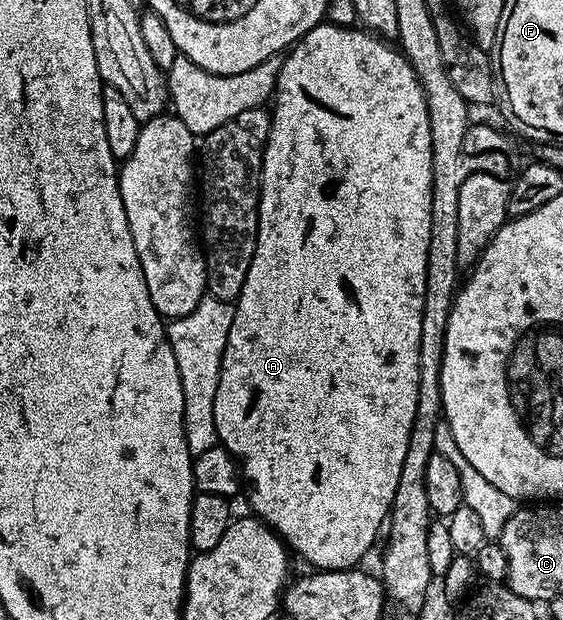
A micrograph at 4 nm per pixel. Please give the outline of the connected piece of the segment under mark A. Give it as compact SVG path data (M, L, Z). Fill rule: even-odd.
M320 24L320 25L318 25L318 26L314 26L314 27L313 27L313 28L312 28L312 29L311 29L311 31L309 31L309 32L308 32L308 33L307 33L307 34L306 34L306 36L304 36L304 37L303 37L303 38L301 38L301 39L299 39L299 41L298 41L298 42L296 42L296 43L295 43L295 45L294 45L294 46L292 46L292 47L290 47L290 50L289 50L289 53L288 53L288 54L287 54L287 55L286 55L286 57L284 57L284 58L283 58L283 59L282 59L282 62L281 62L281 65L280 65L280 67L279 67L279 75L278 75L278 76L277 76L277 84L276 84L276 85L275 85L275 92L274 92L274 95L273 95L273 102L276 102L276 106L275 106L275 110L274 110L274 109L272 109L272 110L271 110L271 111L270 111L270 116L271 116L271 127L270 127L270 128L269 128L269 136L268 136L268 137L267 137L267 143L266 143L266 144L265 144L265 148L264 148L264 149L263 149L263 183L261 183L261 185L260 185L260 186L259 186L259 231L258 231L258 232L257 232L257 248L256 248L256 249L255 249L255 255L254 255L254 256L253 256L253 264L249 264L249 272L248 272L248 273L247 273L247 275L246 275L246 276L245 276L245 288L241 288L241 292L240 292L240 293L239 293L239 297L238 297L238 299L237 299L237 301L236 301L236 302L235 302L235 303L234 303L234 307L235 307L235 315L234 315L234 316L233 316L233 328L229 328L229 340L228 340L228 341L227 341L227 343L226 343L226 344L225 344L225 352L224 352L224 353L223 353L223 359L222 359L222 360L221 360L221 376L220 376L220 377L219 377L219 383L218 383L218 384L217 384L217 400L213 400L213 420L217 420L217 436L218 436L218 437L219 437L219 441L220 441L220 443L221 443L221 445L223 445L223 446L224 446L224 447L225 447L225 449L227 449L227 451L228 451L228 452L230 452L230 454L231 454L231 455L233 455L233 457L234 457L234 458L236 458L236 459L237 459L237 460L241 460L241 474L242 474L242 477L243 477L243 478L244 478L244 479L245 479L245 486L246 486L246 490L247 490L247 486L248 486L248 490L247 490L247 498L248 498L248 500L249 500L249 501L251 501L251 510L250 510L250 513L251 513L251 514L252 514L252 515L254 515L254 517L257 517L257 518L261 518L261 519L263 519L263 521L264 521L264 522L266 522L266 523L267 523L267 525L268 525L268 526L270 526L270 527L271 527L271 529L272 529L272 530L274 530L274 531L275 531L275 533L276 533L276 534L278 534L278 535L279 535L279 537L280 537L280 538L282 538L282 539L283 539L283 541L284 541L284 543L286 543L286 545L287 545L287 546L288 546L288 547L290 547L290 549L291 549L291 550L292 550L292 551L294 551L294 553L295 553L295 550L296 550L296 552L297 552L297 553L299 553L299 554L300 554L300 556L301 556L301 557L303 557L303 558L304 558L304 560L305 560L305 561L307 561L307 562L312 562L312 564L313 564L313 565L315 565L315 566L312 566L312 567L315 567L315 568L318 568L318 569L319 569L319 570L349 570L349 569L352 569L352 568L355 568L355 567L358 567L358 566L359 566L359 565L360 565L360 563L362 563L362 562L359 562L359 561L361 561L361 560L362 560L362 558L363 558L363 557L365 557L365 556L366 556L366 554L367 554L367 553L369 553L369 552L370 552L370 550L371 550L371 545L373 545L373 544L374 544L374 542L375 542L375 537L377 537L377 536L378 536L378 534L381 534L381 531L382 531L382 530L383 530L383 529L384 529L384 526L385 526L385 523L386 523L386 522L387 522L387 521L388 521L388 518L389 518L389 515L390 515L390 512L391 512L391 505L392 505L392 504L393 504L393 496L394 496L394 495L395 495L395 493L396 493L396 492L397 492L397 484L398 484L398 483L399 483L399 481L400 481L400 480L401 480L401 468L402 468L402 467L403 467L403 465L404 465L404 464L405 464L405 452L406 452L406 451L407 451L407 449L408 449L408 448L409 448L409 436L410 436L410 435L411 435L411 429L412 429L412 428L413 428L413 420L414 420L414 419L415 419L415 417L416 417L416 416L417 416L417 392L418 392L418 391L419 391L419 349L420 349L420 348L421 348L421 320L422 320L422 319L423 319L423 309L424 309L424 308L425 308L425 268L426 268L426 267L427 267L427 257L428 257L428 256L429 256L429 224L430 224L430 223L431 223L431 185L432 185L432 184L433 184L433 156L432 156L432 155L431 155L431 133L430 133L430 132L429 132L429 108L428 108L428 107L427 107L427 101L426 101L426 100L425 100L425 92L424 92L424 91L423 91L423 89L422 89L422 88L421 88L421 84L420 84L420 83L419 83L419 81L418 81L418 80L416 80L416 79L415 79L415 73L414 73L414 72L413 72L413 68L412 68L412 67L411 67L411 65L410 65L410 64L409 64L409 60L408 60L408 59L407 59L407 58L406 58L406 56L405 56L405 55L404 55L404 54L403 54L403 51L402 51L402 50L400 50L400 49L398 49L398 48L396 48L396 47L395 47L395 46L394 46L394 45L392 45L392 43L391 43L391 42L390 42L390 41L387 41L387 40L384 40L384 39L382 39L382 38L380 38L380 37L378 37L378 36L376 36L376 35L374 35L374 34L372 34L372 33L370 33L370 32L368 32L368 31L367 31L367 30L366 30L366 29L363 29L363 28L356 28L356 27L355 27L355 26L333 26L333 25L330 25L330 24Z

